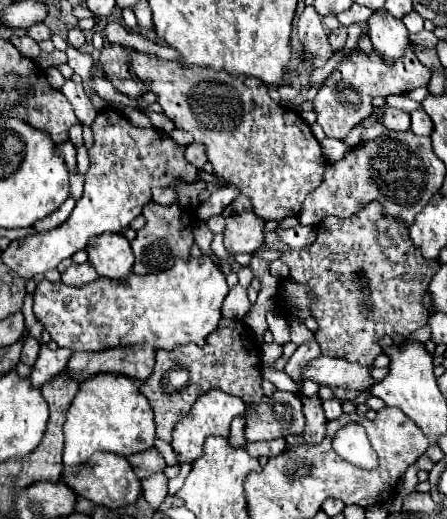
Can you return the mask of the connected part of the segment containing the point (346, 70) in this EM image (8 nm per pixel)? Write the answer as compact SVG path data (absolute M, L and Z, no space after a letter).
M411 45L397 61L393 61L393 67L385 65L385 61L381 61L381 55L375 49L369 53L355 49L345 55L335 67L335 71L325 79L323 87L313 99L313 111L317 113L317 123L323 127L327 137L345 139L359 121L373 113L373 97L401 95L417 87L427 87L429 79L431 71L419 61Z

